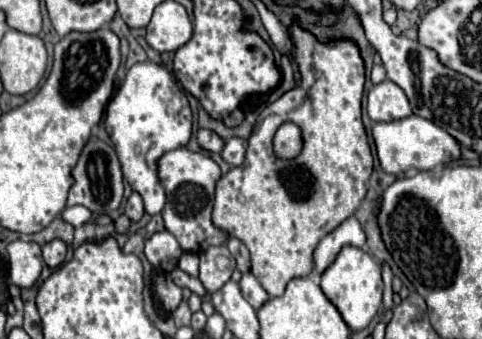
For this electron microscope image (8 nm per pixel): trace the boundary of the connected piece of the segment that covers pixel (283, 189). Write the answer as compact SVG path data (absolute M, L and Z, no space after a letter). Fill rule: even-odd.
M292 29L292 43L294 43L294 57L296 57L296 63L298 63L298 71L302 75L302 81L298 87L294 87L292 91L284 93L276 103L268 105L260 115L258 115L258 121L254 125L254 131L252 131L252 137L248 139L248 151L246 151L246 161L240 165L240 167L232 167L226 175L222 175L222 179L216 183L216 203L214 203L214 211L212 211L212 223L224 231L228 237L236 237L240 239L248 251L250 251L250 259L252 259L252 275L260 281L260 285L268 291L270 297L280 297L284 293L284 287L288 285L288 281L292 281L294 277L306 277L312 273L314 269L314 261L312 261L312 253L316 249L316 245L320 243L320 239L324 235L328 235L330 231L334 231L344 219L348 219L350 215L354 215L354 211L358 209L360 201L364 199L366 195L366 183L370 179L370 173L372 173L372 151L370 151L370 145L368 145L368 139L366 139L366 131L364 131L364 125L362 125L362 117L360 117L360 103L362 103L362 91L364 91L364 61L358 53L358 47L352 43L352 41L336 41L336 43L318 43L314 35L310 35L308 31L302 31L302 29ZM286 121L292 121L300 127L302 131L302 141L304 141L304 151L300 151L300 155L296 159L280 159L274 149L272 149L272 139L274 139L274 133L278 131L278 127Z

